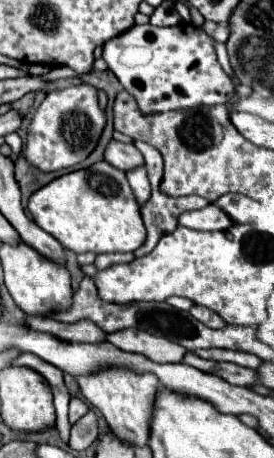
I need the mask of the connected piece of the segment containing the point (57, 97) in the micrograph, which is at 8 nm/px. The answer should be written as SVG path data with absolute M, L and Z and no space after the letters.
M74 85L46 95L28 127L26 157L42 171L58 171L84 161L98 143L106 117L98 107L98 89L92 85Z

